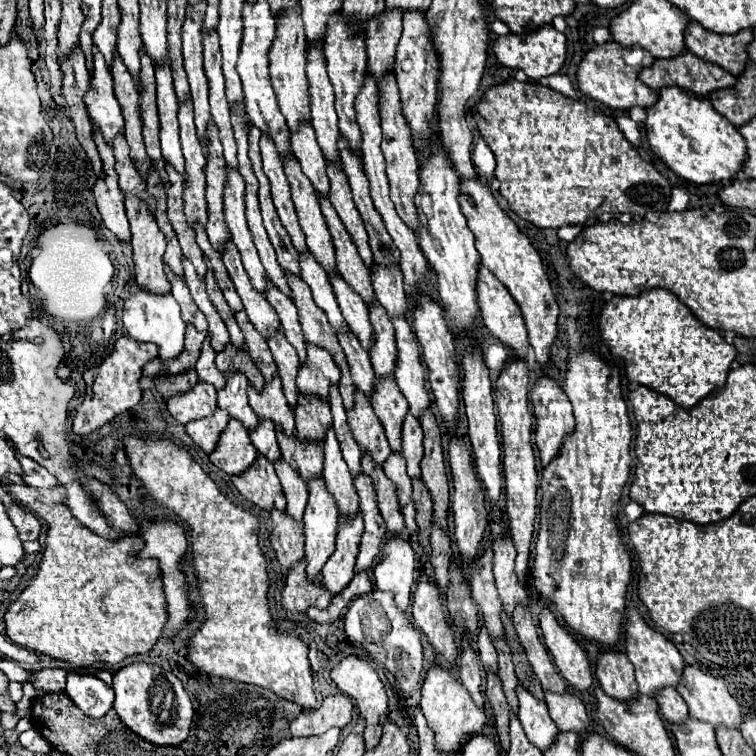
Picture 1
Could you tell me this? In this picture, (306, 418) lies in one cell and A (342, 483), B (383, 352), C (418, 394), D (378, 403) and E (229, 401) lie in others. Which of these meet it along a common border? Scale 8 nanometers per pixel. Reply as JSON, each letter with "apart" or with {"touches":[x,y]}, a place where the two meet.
{"A":{"touches":[324,433]},"B":"apart","C":"apart","D":"apart","E":"apart"}

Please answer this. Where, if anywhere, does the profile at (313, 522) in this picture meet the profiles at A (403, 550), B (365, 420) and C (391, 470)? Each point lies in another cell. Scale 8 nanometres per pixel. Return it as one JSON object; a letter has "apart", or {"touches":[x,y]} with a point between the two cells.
{"A":"apart","B":"apart","C":"apart"}

